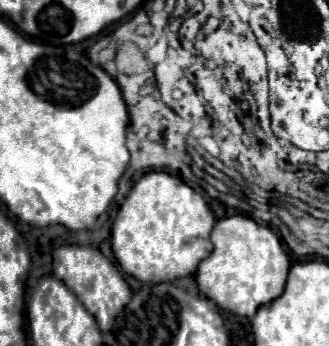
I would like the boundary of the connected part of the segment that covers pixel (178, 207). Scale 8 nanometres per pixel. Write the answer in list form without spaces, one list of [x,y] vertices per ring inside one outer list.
[[[147,172],[131,188],[129,196],[125,198],[125,202],[117,212],[117,218],[113,222],[113,232],[111,232],[113,254],[119,266],[123,268],[123,272],[131,274],[133,278],[139,278],[141,282],[149,282],[149,284],[173,282],[175,278],[191,276],[197,270],[197,264],[205,260],[205,256],[209,256],[209,252],[213,250],[209,240],[213,224],[215,224],[215,216],[201,194],[197,194],[177,176],[171,176],[167,172]]]

